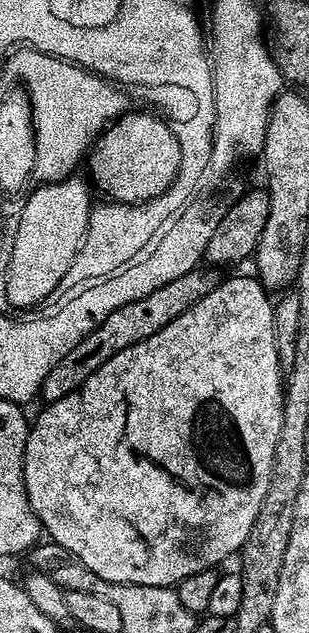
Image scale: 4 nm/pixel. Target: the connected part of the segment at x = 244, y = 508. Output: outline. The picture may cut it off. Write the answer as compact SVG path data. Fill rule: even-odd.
M252 274L249 275L237 275L234 279L222 278L215 290L207 293L207 297L195 301L191 305L191 309L179 313L179 317L175 317L175 321L171 321L171 325L163 325L163 329L159 329L159 333L147 337L147 341L139 341L135 345L131 345L131 349L123 349L119 353L115 353L115 357L111 357L111 361L99 365L99 369L95 369L95 373L91 373L91 377L87 377L87 381L83 381L83 385L79 389L67 393L67 397L63 397L59 401L42 406L43 409L38 413L37 420L35 418L32 420L25 446L25 464L23 465L23 477L25 478L27 497L31 501L31 509L36 513L44 534L52 542L63 545L63 549L71 552L88 571L95 573L95 577L102 584L122 583L123 585L159 585L160 587L176 588L177 584L182 583L187 577L191 577L191 573L214 570L218 566L216 563L223 562L228 555L236 556L247 541L247 533L251 533L251 525L255 525L255 517L259 517L263 497L267 497L267 485L271 485L271 465L275 461L275 441L279 441L279 429L283 429L285 383L283 382L279 353L275 349L274 300L260 279Z

